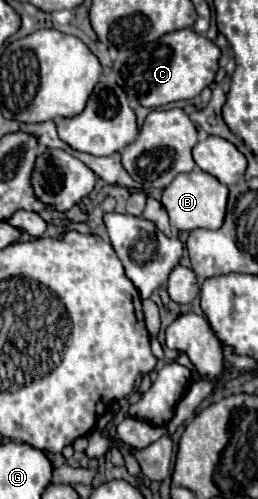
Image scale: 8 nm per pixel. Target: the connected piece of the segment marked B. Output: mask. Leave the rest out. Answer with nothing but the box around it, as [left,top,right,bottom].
[161,168,227,230]

